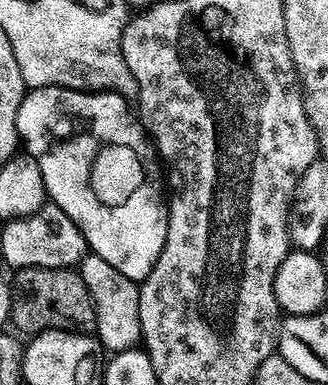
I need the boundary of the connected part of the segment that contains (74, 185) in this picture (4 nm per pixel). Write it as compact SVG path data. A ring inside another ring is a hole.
M56 86L31 88L20 102L20 110L16 114L16 126L25 155L36 158L36 162L40 166L40 174L44 174L44 186L49 203L60 206L60 210L64 210L64 214L68 214L68 218L72 218L72 222L76 222L80 234L84 234L87 249L93 255L104 258L104 262L116 266L116 270L120 270L120 274L124 274L124 278L135 282L145 280L147 274L152 270L152 266L156 266L156 258L160 258L160 254L164 250L164 238L168 230L168 218L166 217L168 200L164 195L164 172L160 167L159 157L137 115L132 111L131 101L115 92L77 92L74 88L57 88Z

